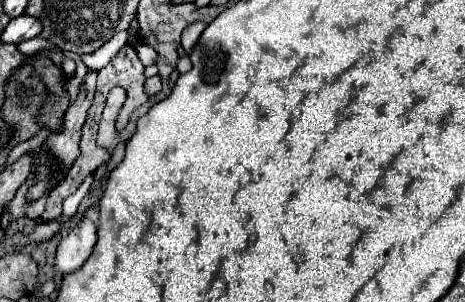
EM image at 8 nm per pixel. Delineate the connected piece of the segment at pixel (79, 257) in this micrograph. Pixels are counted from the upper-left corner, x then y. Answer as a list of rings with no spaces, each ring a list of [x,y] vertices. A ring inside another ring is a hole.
[[[84,219],[56,247],[56,271],[68,275],[84,265],[96,243],[96,227],[90,219]]]

